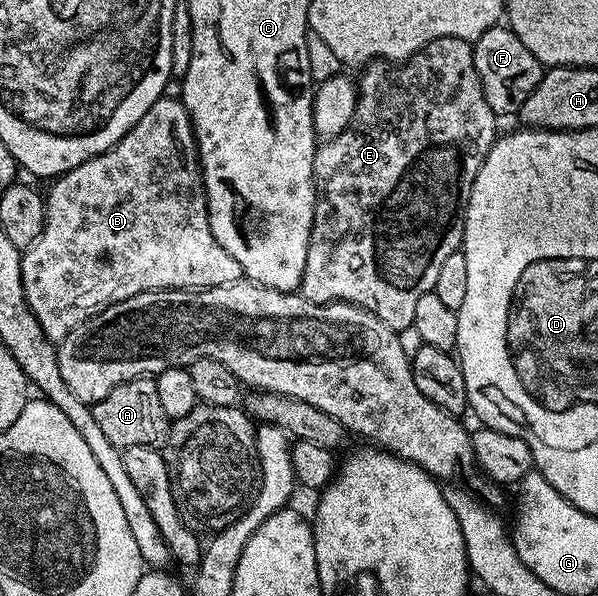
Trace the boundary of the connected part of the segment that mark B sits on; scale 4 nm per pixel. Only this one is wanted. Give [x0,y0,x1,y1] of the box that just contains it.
[19,96,244,341]

